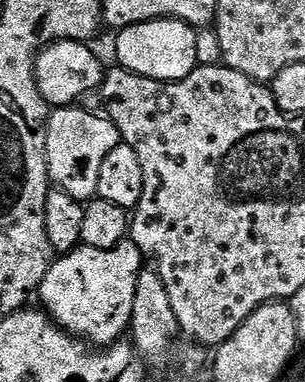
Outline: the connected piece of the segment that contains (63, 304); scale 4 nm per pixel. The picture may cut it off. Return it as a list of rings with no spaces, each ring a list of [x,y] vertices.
[[[132,240],[120,242],[113,250],[90,250],[78,248],[69,254],[60,255],[53,267],[43,276],[43,284],[39,291],[40,305],[46,314],[61,329],[75,338],[88,340],[93,344],[112,344],[126,337],[131,316],[135,308],[135,286],[139,284],[139,276],[143,269],[143,255]]]

